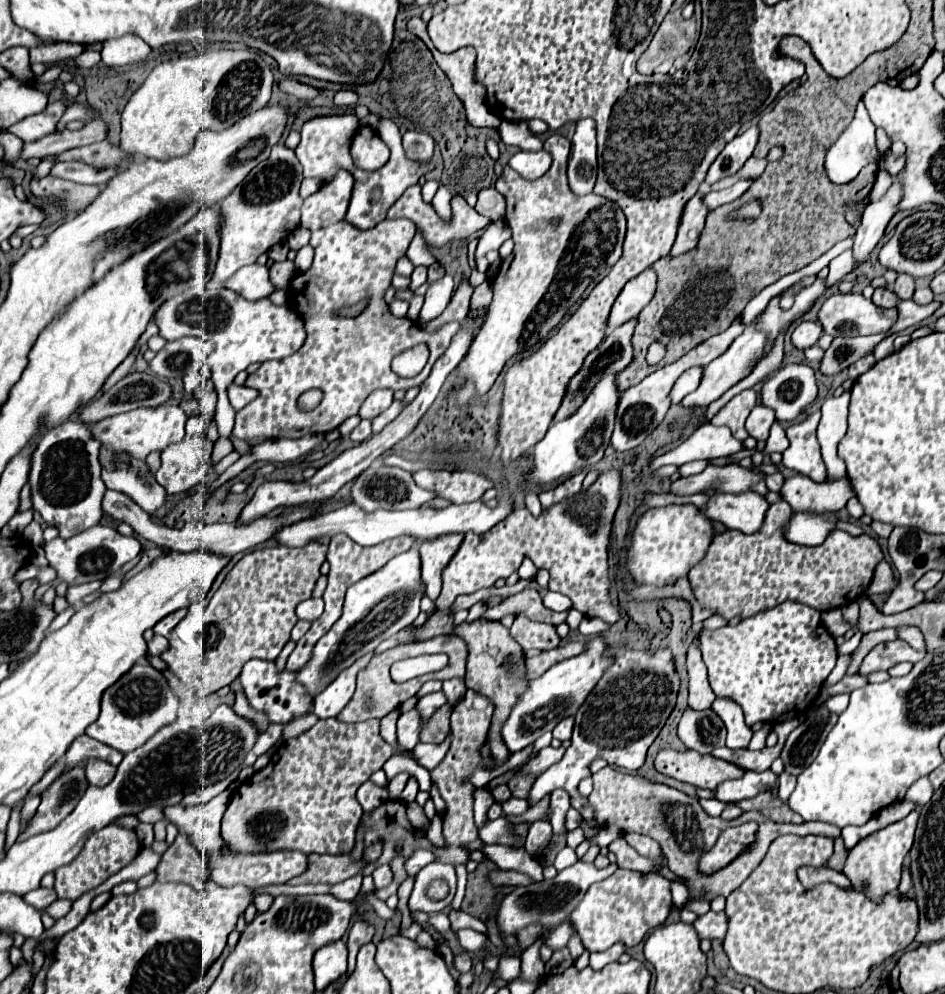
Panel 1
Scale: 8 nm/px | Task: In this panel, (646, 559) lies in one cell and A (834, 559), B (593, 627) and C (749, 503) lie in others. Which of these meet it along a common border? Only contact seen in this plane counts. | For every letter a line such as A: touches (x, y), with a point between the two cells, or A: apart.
A: touches (703, 556)
B: apart
C: touches (709, 517)

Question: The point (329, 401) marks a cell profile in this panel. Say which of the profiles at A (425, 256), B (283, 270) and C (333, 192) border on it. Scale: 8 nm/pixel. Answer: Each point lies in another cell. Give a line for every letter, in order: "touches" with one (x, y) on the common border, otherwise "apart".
A: touches (410, 243)
B: touches (290, 281)
C: touches (328, 225)

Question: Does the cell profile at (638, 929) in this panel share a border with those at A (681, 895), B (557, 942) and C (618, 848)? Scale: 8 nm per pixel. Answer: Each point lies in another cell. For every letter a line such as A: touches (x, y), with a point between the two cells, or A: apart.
A: touches (671, 893)
B: touches (572, 923)
C: touches (636, 870)

